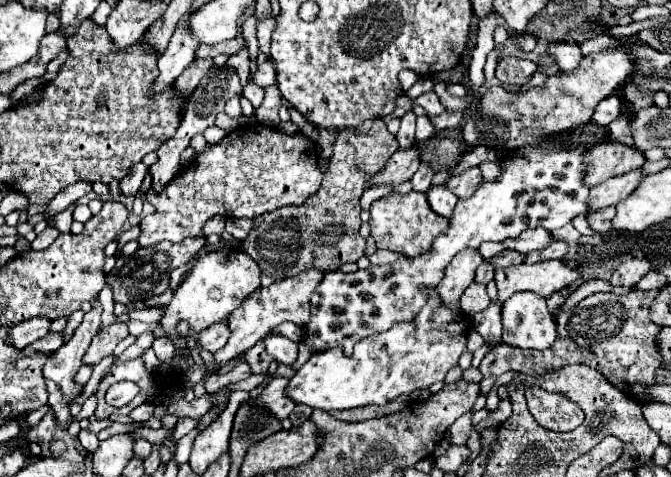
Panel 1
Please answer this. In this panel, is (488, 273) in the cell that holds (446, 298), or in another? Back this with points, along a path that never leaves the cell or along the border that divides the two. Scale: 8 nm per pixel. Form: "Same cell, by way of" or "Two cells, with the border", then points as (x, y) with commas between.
Two cells, with the border (473, 282), (476, 270), (485, 261)

